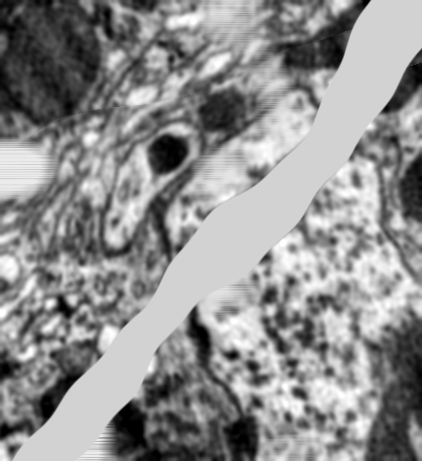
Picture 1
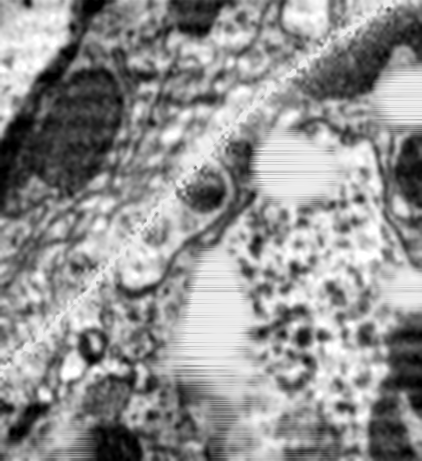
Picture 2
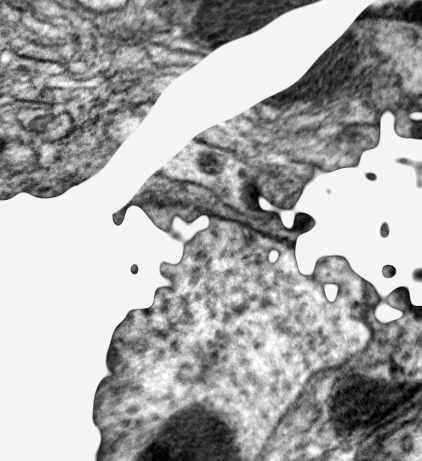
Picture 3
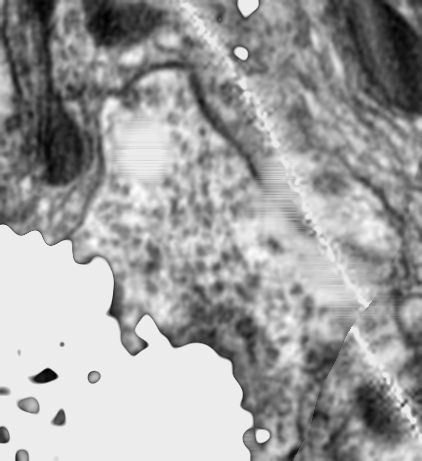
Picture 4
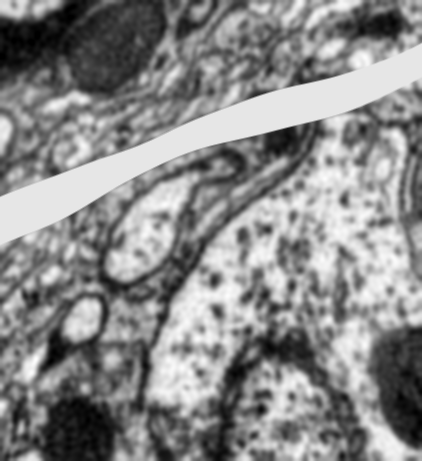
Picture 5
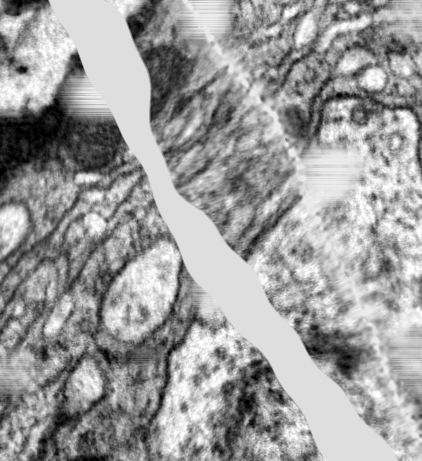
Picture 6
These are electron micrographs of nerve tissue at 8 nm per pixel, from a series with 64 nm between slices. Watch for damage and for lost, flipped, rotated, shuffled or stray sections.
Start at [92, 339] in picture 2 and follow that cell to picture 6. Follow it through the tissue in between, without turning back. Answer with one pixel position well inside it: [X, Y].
[85, 386]

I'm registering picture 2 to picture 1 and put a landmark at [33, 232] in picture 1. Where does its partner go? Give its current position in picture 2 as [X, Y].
[26, 287]

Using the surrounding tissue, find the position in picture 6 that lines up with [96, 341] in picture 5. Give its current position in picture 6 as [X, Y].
[107, 401]

